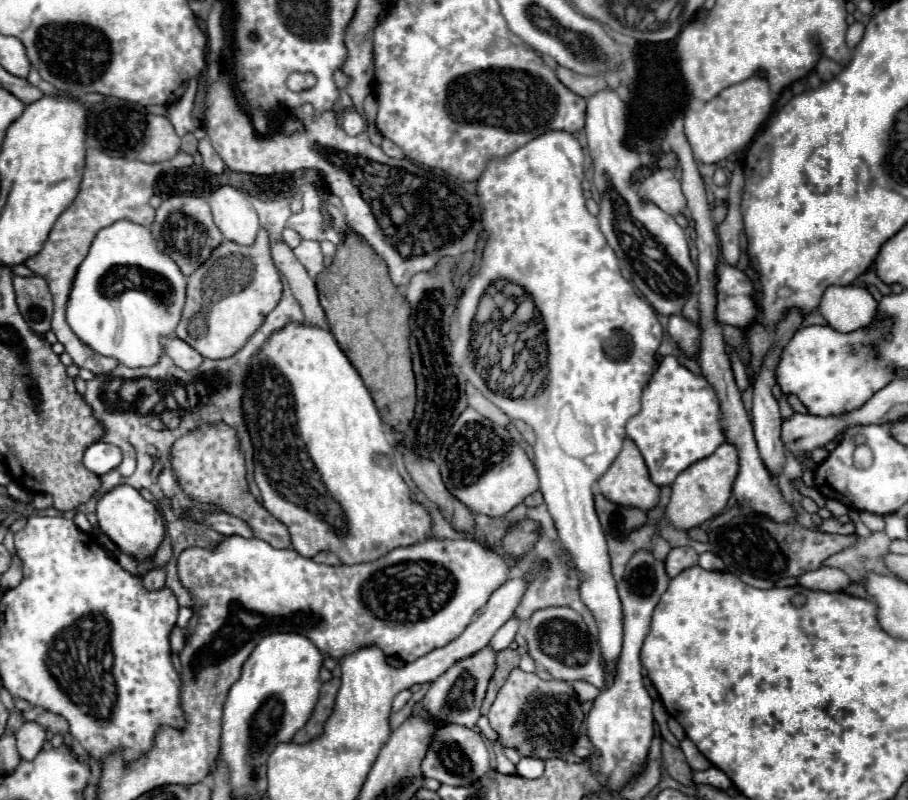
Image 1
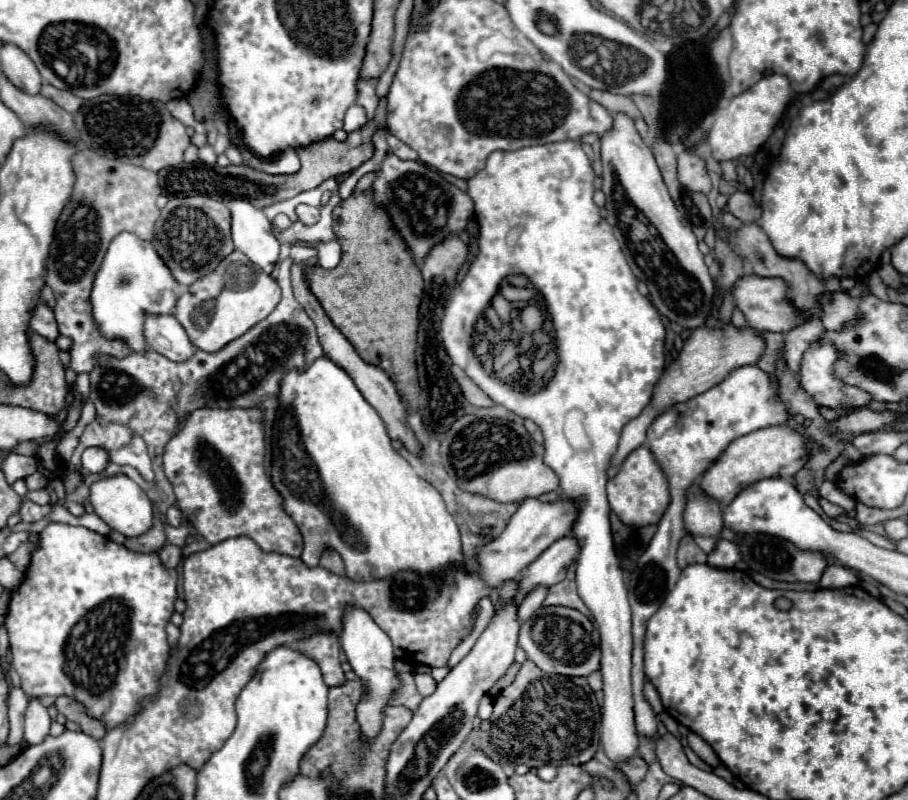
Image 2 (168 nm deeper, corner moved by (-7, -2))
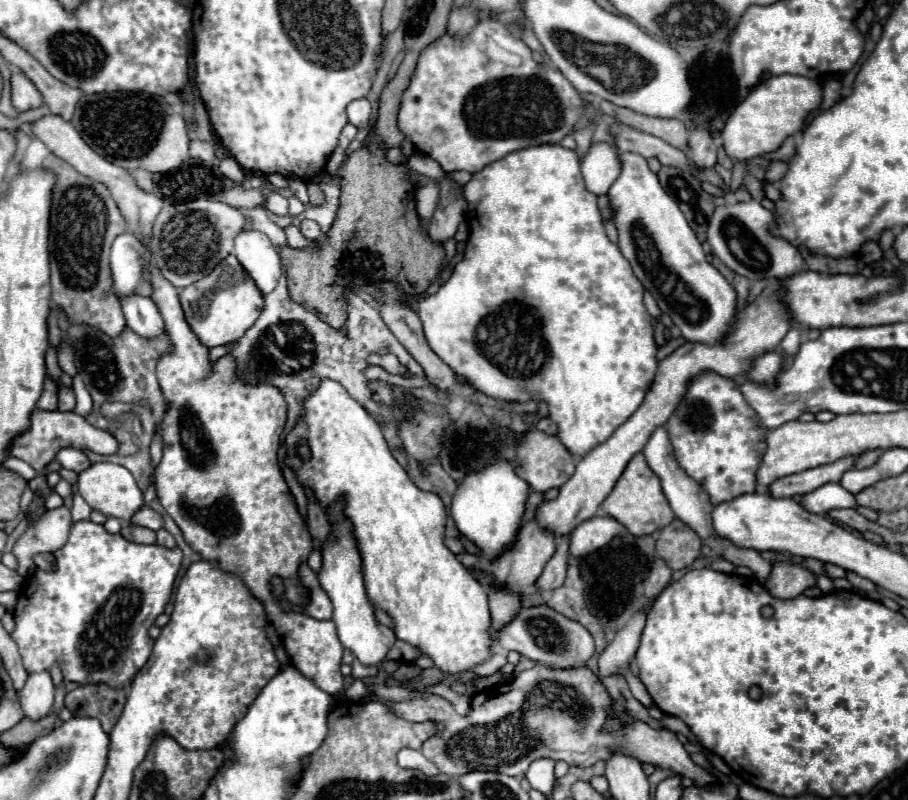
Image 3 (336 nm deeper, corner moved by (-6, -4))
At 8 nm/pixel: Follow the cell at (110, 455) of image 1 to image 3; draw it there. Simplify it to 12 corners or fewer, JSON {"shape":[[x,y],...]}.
{"shape":[[60,448],[56,460],[62,468],[82,472],[90,466],[76,448]]}

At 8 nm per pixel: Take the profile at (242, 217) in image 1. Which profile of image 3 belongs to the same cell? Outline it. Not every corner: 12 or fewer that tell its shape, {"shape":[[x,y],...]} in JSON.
{"shape":[[266,234],[236,236],[234,256],[264,296],[282,264]]}

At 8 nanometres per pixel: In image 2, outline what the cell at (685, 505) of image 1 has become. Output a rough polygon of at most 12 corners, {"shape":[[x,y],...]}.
{"shape":[[789,426],[733,440],[699,488],[727,506],[765,476],[795,476],[807,454]]}

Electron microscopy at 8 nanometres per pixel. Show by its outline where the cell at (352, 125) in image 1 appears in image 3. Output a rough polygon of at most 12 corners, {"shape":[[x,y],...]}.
{"shape":[[352,100],[346,108],[350,124],[358,130],[368,126],[370,102]]}

